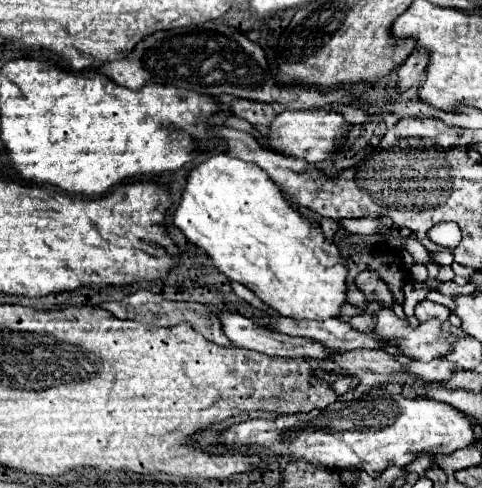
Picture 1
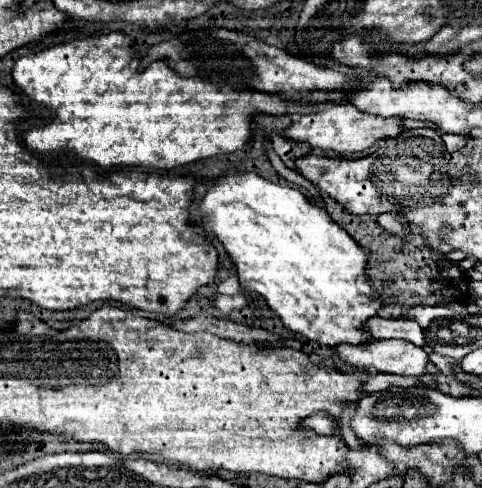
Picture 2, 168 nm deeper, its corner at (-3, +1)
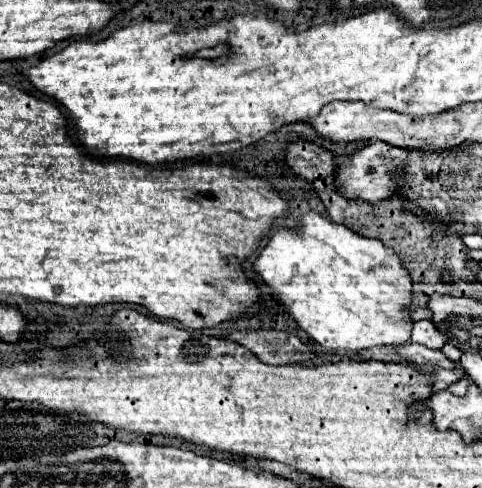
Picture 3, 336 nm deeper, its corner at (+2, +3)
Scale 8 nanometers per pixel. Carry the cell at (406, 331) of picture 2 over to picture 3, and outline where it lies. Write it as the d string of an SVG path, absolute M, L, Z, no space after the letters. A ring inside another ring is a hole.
M414 321L410 341L432 349L442 349L442 345L446 343L444 335L432 325L432 321Z

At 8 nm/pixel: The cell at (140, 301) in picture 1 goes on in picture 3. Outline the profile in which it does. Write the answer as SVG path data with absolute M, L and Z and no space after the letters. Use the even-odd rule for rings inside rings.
M258 329L258 331L234 331L228 339L246 345L254 351L264 363L284 365L284 363L304 363L314 359L314 353L294 335L286 331L274 329Z

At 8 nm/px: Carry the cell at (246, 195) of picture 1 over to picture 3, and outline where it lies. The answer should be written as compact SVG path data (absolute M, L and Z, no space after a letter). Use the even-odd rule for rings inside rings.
M308 211L302 217L302 223L298 223L296 227L276 227L274 235L270 237L268 245L262 249L262 253L258 255L258 259L252 265L252 271L256 275L260 275L260 279L274 291L274 295L278 297L282 309L322 347L326 349L348 349L348 351L360 351L360 349L368 349L368 347L378 347L378 345L400 345L406 343L410 339L410 329L412 329L412 319L408 315L408 307L410 307L410 293L412 293L412 279L408 275L408 271L402 267L400 259L396 257L396 253L388 247L384 247L380 241L376 239L368 239L362 237L354 231L350 231L348 227L342 227L340 223L334 223L330 217L316 213L316 211Z

